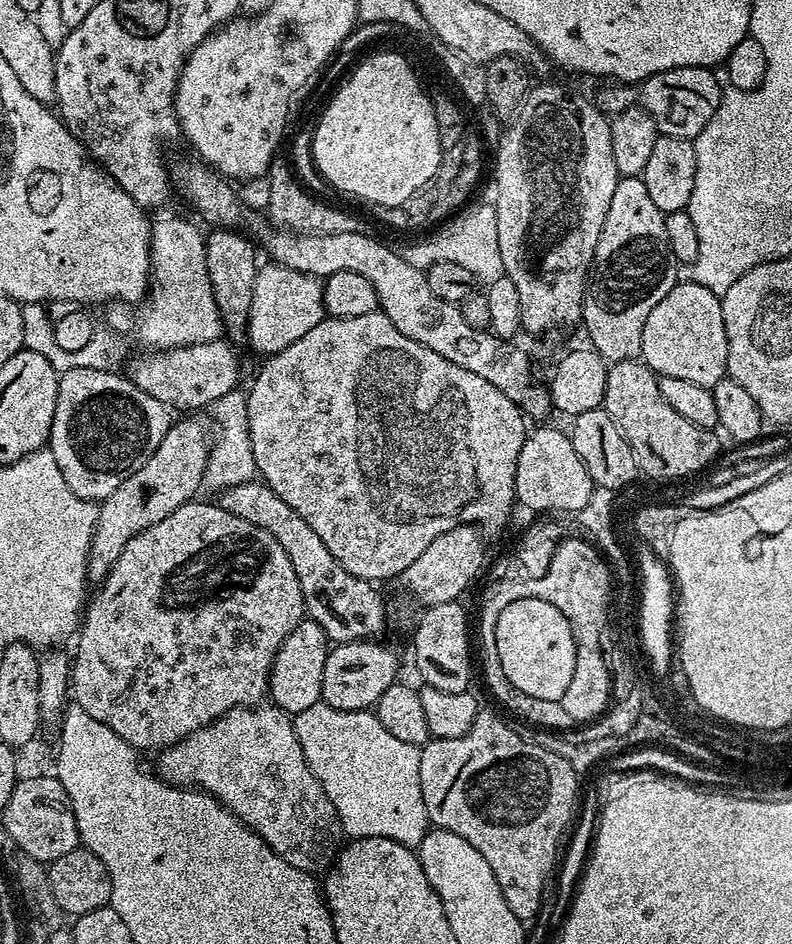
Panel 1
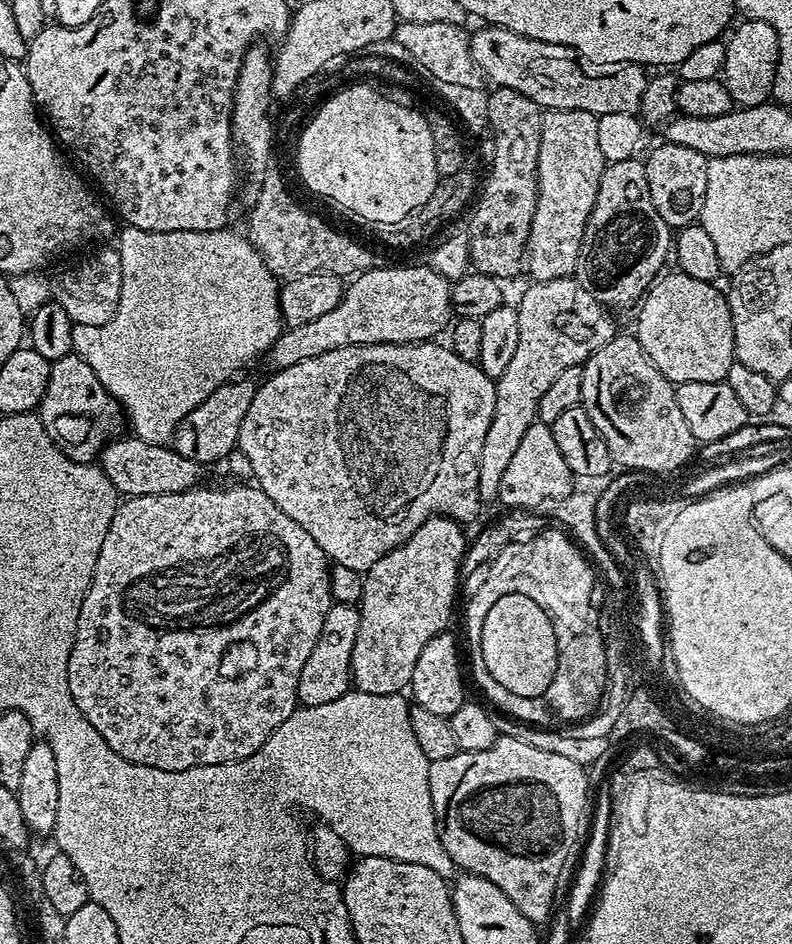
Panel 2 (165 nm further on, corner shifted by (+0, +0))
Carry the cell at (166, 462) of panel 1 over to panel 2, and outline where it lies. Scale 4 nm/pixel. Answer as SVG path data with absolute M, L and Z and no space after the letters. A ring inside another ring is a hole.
M233 378L227 384L218 386L218 390L214 390L206 402L194 406L194 410L186 414L186 418L176 427L174 437L174 447L178 454L211 466L215 460L227 461L229 454L238 448L242 418L246 418L258 387L257 381L240 379Z

